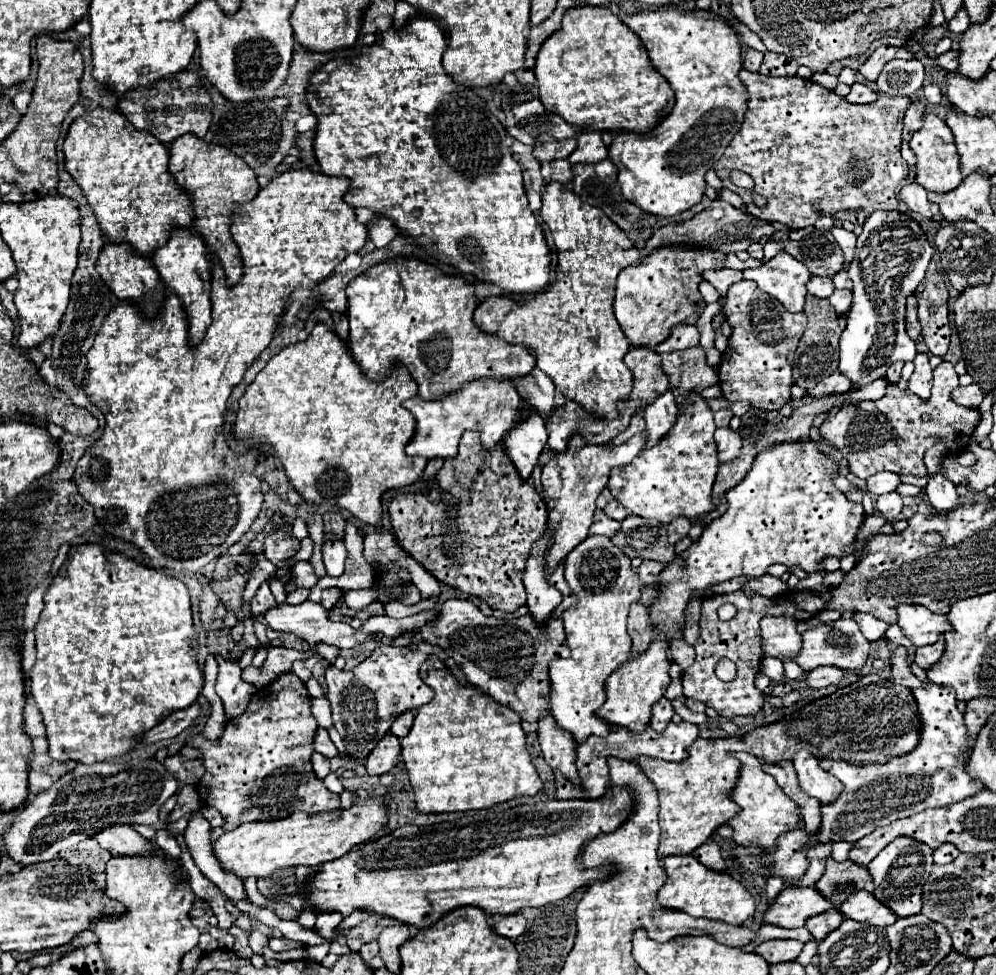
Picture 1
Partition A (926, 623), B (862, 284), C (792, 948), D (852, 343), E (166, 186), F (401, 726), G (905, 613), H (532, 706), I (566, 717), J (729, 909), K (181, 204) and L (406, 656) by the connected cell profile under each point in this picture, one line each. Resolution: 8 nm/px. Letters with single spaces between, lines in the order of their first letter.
A G
B D
C
E K
F
H
I
J
L

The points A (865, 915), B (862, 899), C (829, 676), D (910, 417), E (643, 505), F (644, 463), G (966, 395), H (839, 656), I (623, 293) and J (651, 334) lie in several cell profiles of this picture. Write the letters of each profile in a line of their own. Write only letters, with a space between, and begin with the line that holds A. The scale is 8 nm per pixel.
A B
C
D
E F
G
H
I J

